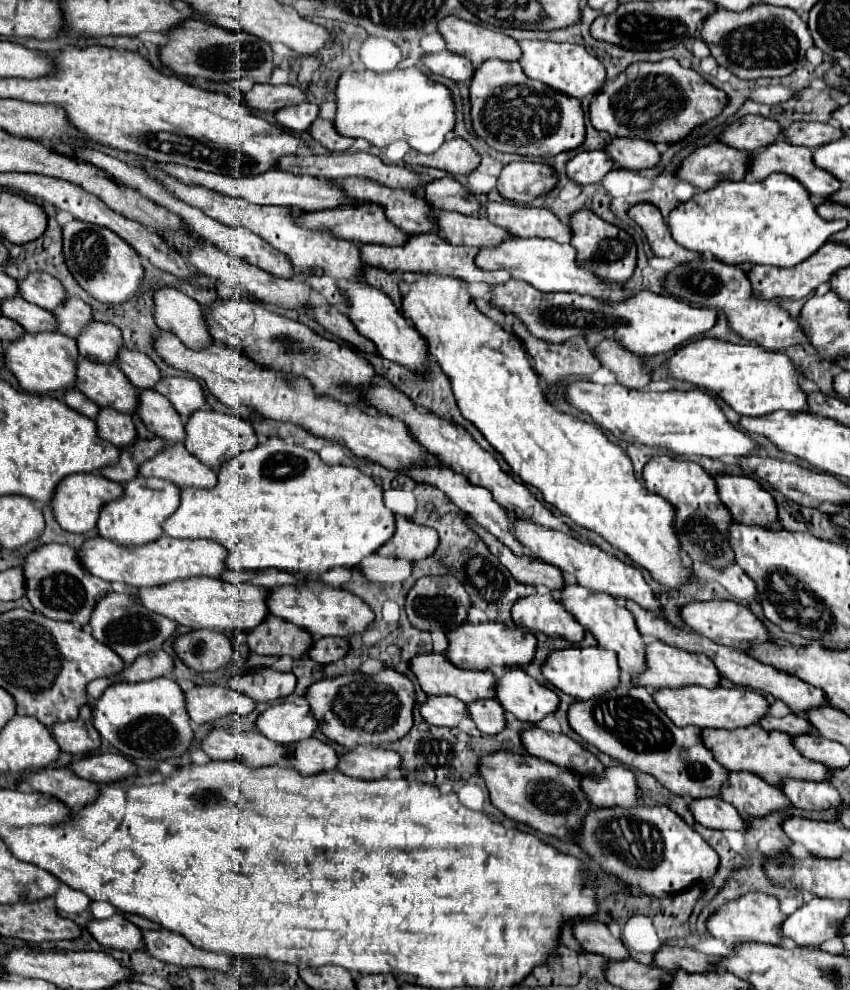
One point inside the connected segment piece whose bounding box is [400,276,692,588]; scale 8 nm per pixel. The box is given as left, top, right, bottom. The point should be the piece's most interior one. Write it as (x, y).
(577, 469)

